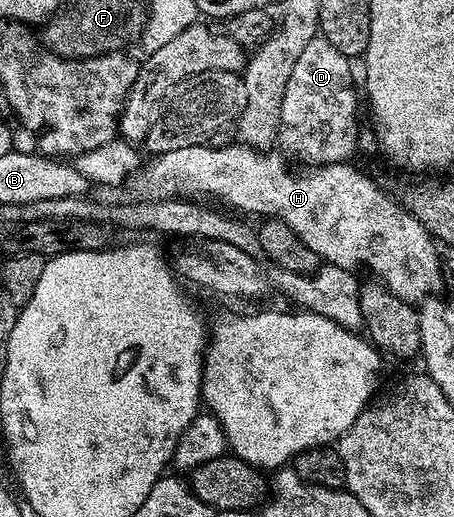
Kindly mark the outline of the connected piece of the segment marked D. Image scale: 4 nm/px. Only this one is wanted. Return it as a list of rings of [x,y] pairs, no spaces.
[[[315,36],[308,44],[308,48],[304,48],[304,52],[300,52],[300,60],[296,60],[296,68],[292,68],[292,76],[288,76],[288,88],[284,88],[284,104],[280,108],[280,128],[278,129],[278,142],[281,149],[295,163],[303,162],[301,165],[306,168],[313,168],[316,166],[328,166],[336,164],[337,162],[350,162],[353,159],[353,154],[358,150],[358,98],[360,102],[360,94],[354,91],[354,78],[350,75],[350,66],[352,66],[351,59],[346,58],[340,52],[336,52],[336,48],[332,48],[332,44],[328,44],[328,40],[321,36]]]

